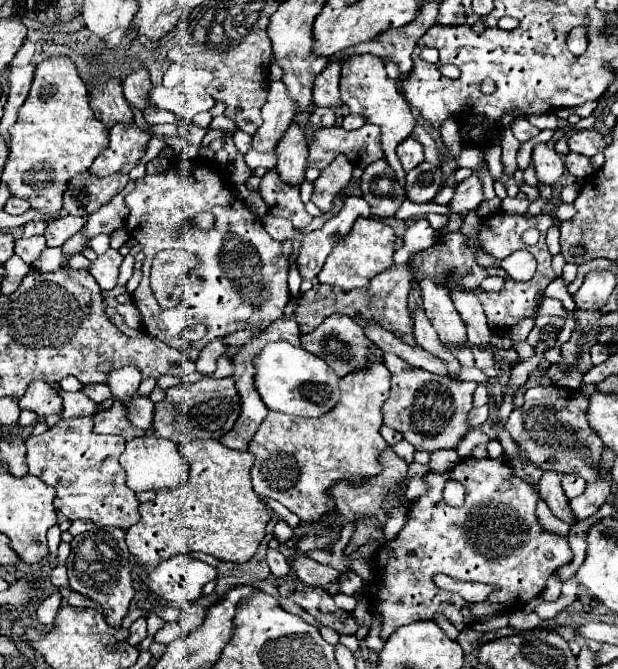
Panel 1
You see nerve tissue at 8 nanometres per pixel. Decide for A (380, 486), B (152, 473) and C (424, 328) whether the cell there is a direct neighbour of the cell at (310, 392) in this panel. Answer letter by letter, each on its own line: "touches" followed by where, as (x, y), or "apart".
A: apart
B: apart
C: apart

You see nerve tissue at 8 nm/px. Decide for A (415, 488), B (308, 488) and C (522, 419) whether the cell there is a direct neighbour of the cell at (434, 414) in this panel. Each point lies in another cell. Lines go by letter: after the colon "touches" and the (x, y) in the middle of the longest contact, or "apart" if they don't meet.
A: apart
B: touches (389, 391)
C: apart

